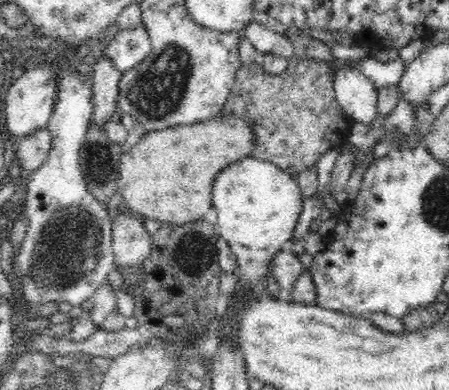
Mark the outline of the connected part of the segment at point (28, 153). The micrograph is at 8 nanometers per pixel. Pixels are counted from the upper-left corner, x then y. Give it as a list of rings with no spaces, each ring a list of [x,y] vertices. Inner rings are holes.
[[[41,128],[23,136],[17,145],[17,157],[23,168],[30,172],[43,165],[51,149],[51,132],[47,128]]]

